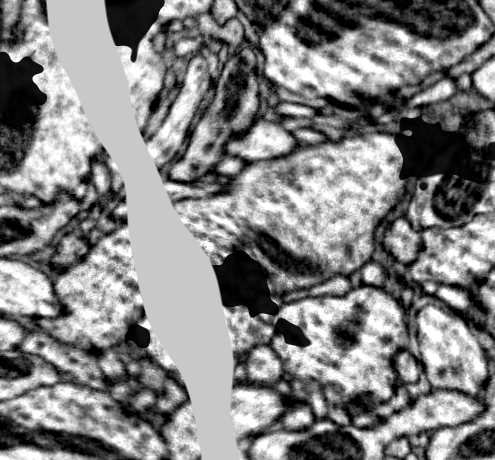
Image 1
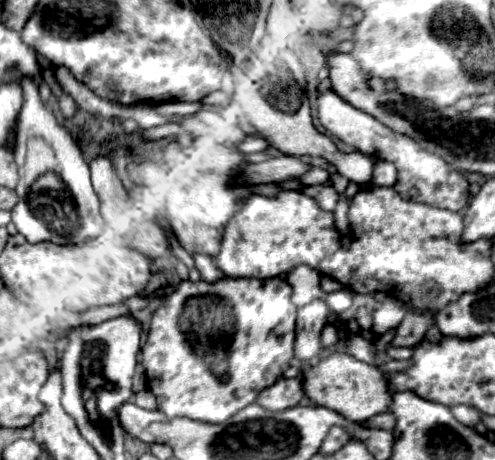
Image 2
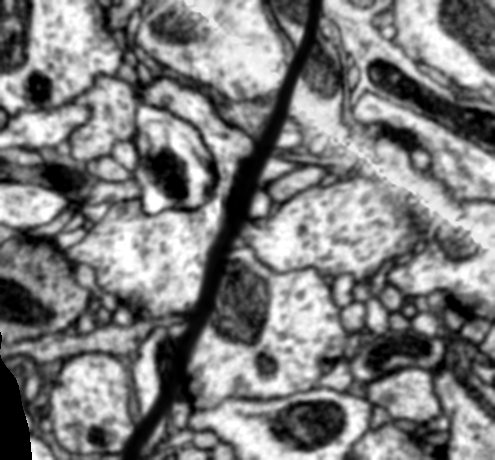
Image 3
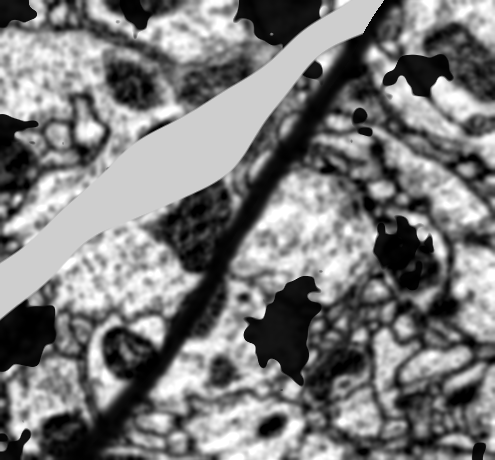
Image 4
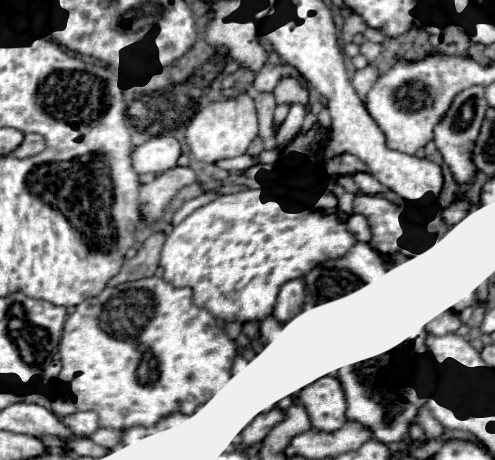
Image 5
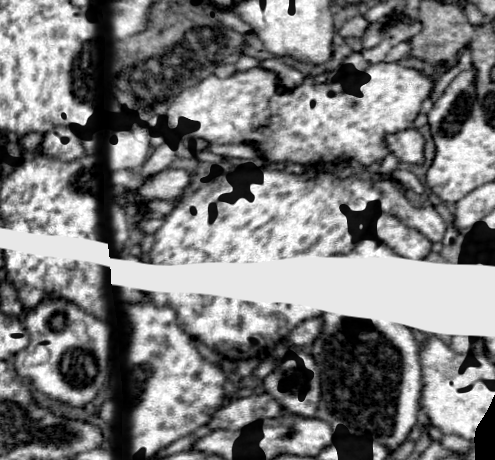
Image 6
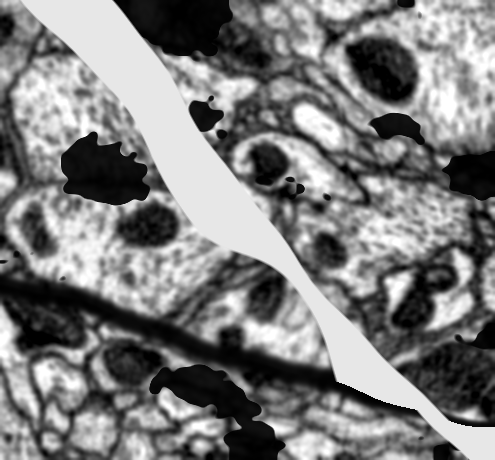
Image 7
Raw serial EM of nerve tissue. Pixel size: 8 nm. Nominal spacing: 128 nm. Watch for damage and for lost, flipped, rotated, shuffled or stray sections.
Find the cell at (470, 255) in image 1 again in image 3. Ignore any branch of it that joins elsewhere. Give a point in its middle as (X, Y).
(165, 262)

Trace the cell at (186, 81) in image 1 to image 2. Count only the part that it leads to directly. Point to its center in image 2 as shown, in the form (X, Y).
(422, 178)

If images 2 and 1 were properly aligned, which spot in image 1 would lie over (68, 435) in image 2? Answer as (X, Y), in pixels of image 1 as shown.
(493, 426)

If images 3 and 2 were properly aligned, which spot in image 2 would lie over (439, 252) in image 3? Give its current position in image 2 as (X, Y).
(384, 250)

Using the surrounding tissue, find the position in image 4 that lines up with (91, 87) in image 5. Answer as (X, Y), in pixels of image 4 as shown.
(142, 65)

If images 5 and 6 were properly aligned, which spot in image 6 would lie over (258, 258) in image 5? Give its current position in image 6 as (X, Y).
(257, 254)

